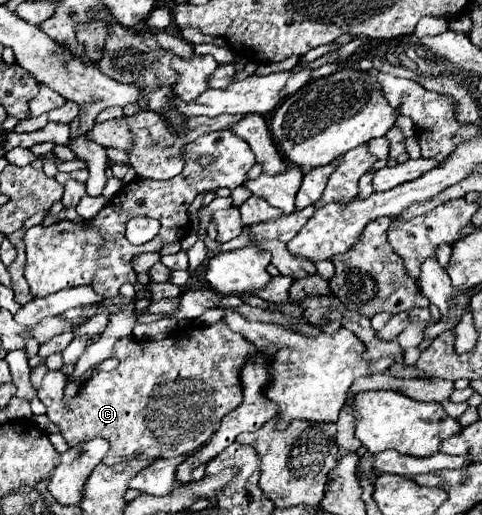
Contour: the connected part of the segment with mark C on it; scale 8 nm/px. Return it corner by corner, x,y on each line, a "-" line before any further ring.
223,321
209,327
189,327
176,332
173,337
171,334
158,341
123,337
113,349
113,355
121,357
121,365
111,373
93,375
85,387
79,389
67,409
47,409
47,417
59,427
67,445
77,445
93,437
107,439
111,447
103,457
105,465
117,465
139,457
169,459
177,455
191,455
213,437
213,433
219,429
221,417
243,401
239,373
255,353
255,345
241,333
233,333

